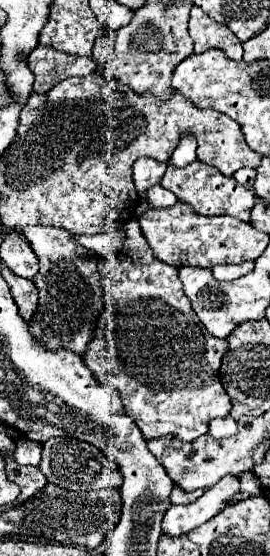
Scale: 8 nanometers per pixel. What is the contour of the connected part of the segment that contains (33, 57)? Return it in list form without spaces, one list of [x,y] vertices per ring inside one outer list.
[[[39,45],[29,55],[29,65],[35,75],[33,91],[47,93],[53,85],[73,75],[89,75],[97,69],[93,57],[79,57],[57,51],[49,45]]]

